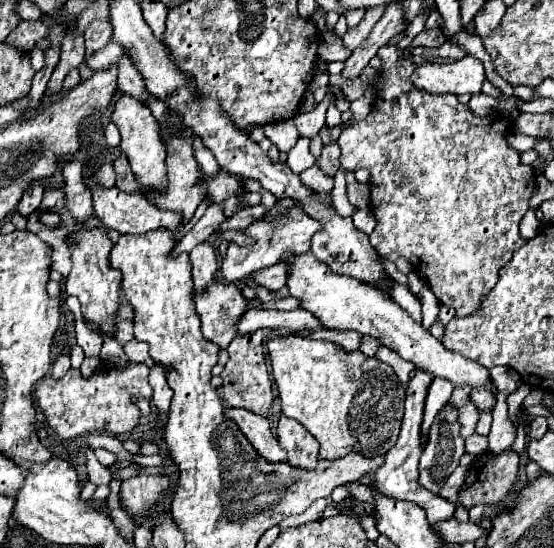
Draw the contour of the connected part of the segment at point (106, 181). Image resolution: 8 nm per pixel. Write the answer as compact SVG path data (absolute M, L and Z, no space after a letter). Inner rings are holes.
M103 164L99 166L95 178L105 186L105 188L111 188L115 184L115 170L113 170L113 164Z

